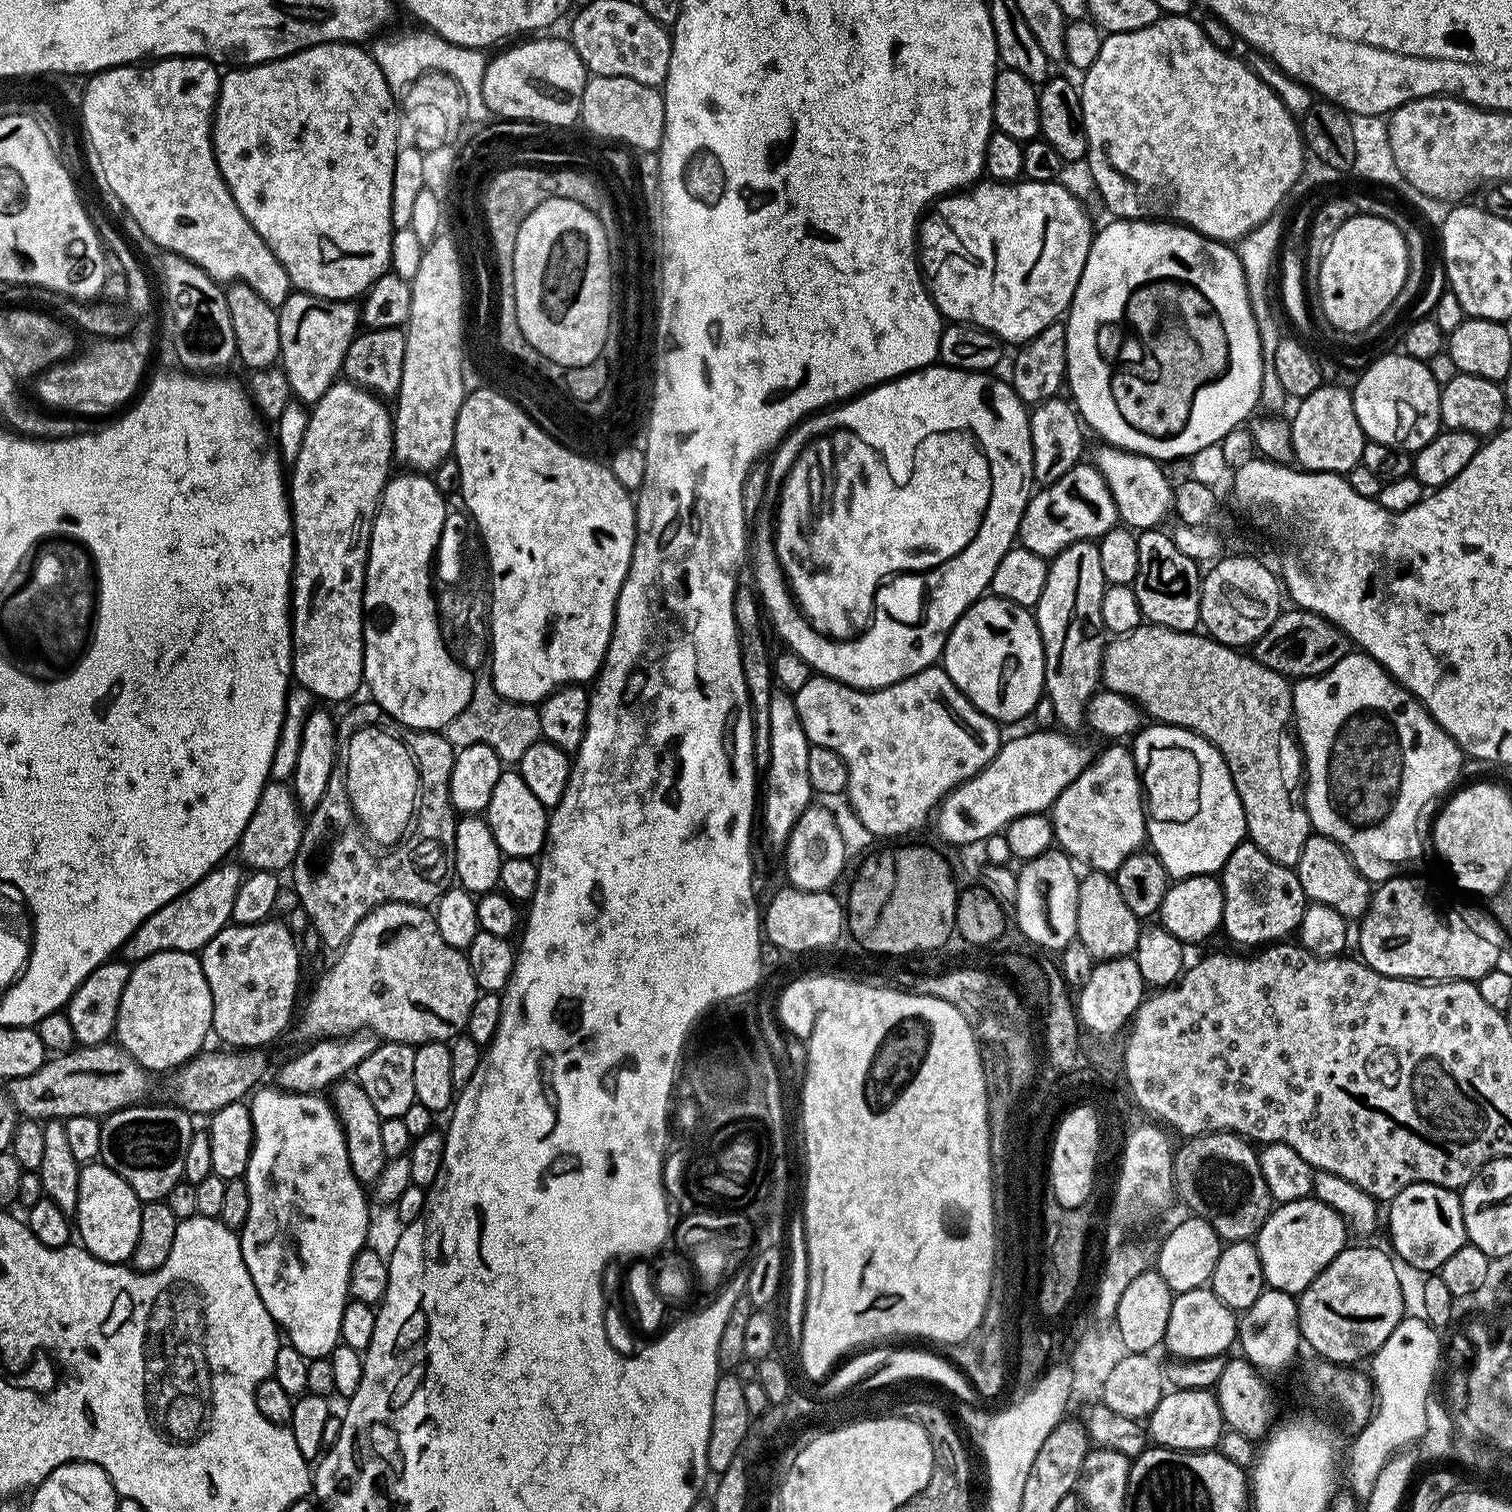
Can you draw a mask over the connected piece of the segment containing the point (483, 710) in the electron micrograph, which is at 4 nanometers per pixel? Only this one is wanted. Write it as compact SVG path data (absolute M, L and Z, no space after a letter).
M487 667L478 669L472 697L462 711L456 715L442 730L444 736L452 743L452 747L459 750L466 746L485 744L498 754L501 765L519 765L522 754L530 750L542 739L540 735L540 710L531 704L516 704L507 700L492 681L492 673Z

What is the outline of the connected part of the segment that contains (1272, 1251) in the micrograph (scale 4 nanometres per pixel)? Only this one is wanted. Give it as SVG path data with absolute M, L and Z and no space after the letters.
M1309 1198L1276 1204L1254 1237L1258 1258L1262 1258L1265 1285L1299 1297L1310 1282L1318 1278L1320 1271L1344 1251L1349 1243L1348 1236L1350 1228L1344 1217L1330 1210L1321 1200Z

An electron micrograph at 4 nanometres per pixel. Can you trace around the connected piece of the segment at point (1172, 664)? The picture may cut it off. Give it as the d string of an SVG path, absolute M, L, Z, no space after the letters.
M1144 622L1141 623L1139 628L1135 628L1133 632L1127 632L1125 636L1116 636L1107 641L1104 649L1102 684L1107 691L1127 696L1129 700L1139 704L1145 717L1152 716L1148 718L1161 724L1173 724L1179 728L1197 732L1202 738L1206 738L1212 743L1222 754L1222 758L1232 775L1234 786L1238 790L1238 798L1242 802L1242 810L1246 818L1246 826L1248 827L1246 833L1247 839L1260 847L1274 862L1278 862L1287 868L1295 869L1298 858L1302 858L1302 846L1306 846L1306 838L1313 831L1313 826L1308 821L1308 812L1304 808L1304 798L1302 795L1302 752L1298 747L1297 737L1294 735L1292 684L1287 676L1268 669L1243 651L1219 644L1219 642L1207 634L1201 634L1199 631L1175 632L1169 628L1163 628L1161 624Z

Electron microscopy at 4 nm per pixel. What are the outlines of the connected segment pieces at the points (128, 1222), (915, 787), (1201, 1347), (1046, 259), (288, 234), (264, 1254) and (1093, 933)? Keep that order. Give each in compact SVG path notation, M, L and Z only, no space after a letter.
M103 1162L87 1165L83 1169L82 1176L86 1181L88 1232L96 1243L95 1256L107 1264L124 1264L131 1261L132 1251L138 1242L138 1218L142 1202L136 1197L132 1187Z
M940 666L923 668L920 672L915 672L913 676L907 676L904 680L894 682L890 686L873 688L871 690L851 688L848 684L830 679L829 676L813 674L806 682L806 686L802 686L802 690L798 690L794 694L794 699L797 706L798 718L801 720L802 728L810 744L832 750L845 763L846 770L848 771L846 799L848 798L848 804L852 807L852 812L856 815L857 822L872 836L904 836L907 832L918 831L927 820L929 823L930 813L953 788L957 788L962 782L966 782L974 774L978 774L996 757L1002 743L1002 735L1000 736L1001 725L997 721L990 719L985 712L978 711L960 693L956 683L944 673L943 667Z
M1205 1286L1177 1292L1170 1306L1170 1322L1166 1322L1163 1347L1169 1348L1180 1362L1205 1360L1211 1356L1224 1356L1227 1348L1237 1343L1238 1316L1233 1309L1227 1308L1214 1294L1211 1287Z
M1021 179L1019 182L984 183L977 182L967 190L954 192L937 199L931 211L921 219L918 225L918 263L922 273L922 284L927 288L928 295L936 303L936 308L945 321L972 324L975 328L981 328L994 334L1005 345L1023 346L1038 334L1042 334L1042 330L1046 330L1046 326L1057 323L1067 313L1074 298L1074 290L1078 290L1078 282L1082 278L1086 258L1090 254L1094 227L1092 228L1092 220L1088 217L1087 210L1080 205L1079 198L1064 185L1064 182L1055 180L1034 182Z
M352 42L315 44L312 48L303 48L301 52L295 52L293 56L284 56L280 60L233 67L228 70L228 73L226 71L223 73L220 93L216 99L216 113L212 115L212 149L218 162L218 170L238 210L242 210L246 222L250 222L250 226L258 230L262 242L270 246L274 258L282 262L293 289L331 300L352 300L363 297L372 287L372 283L389 271L392 263L390 258L390 242L394 231L392 227L392 183L394 182L396 149L401 143L402 124L398 119L397 97L371 55L365 49L363 52L360 48L363 47Z
M260 1086L251 1093L252 1110L252 1153L248 1163L246 1179L250 1190L250 1214L246 1214L244 1227L239 1229L242 1258L246 1262L246 1270L250 1270L250 1278L254 1278L254 1286L262 1298L262 1306L270 1310L270 1318L274 1318L277 1329L286 1337L287 1343L309 1358L328 1358L340 1343L340 1327L342 1326L342 1310L348 1305L348 1283L350 1282L350 1266L354 1258L366 1246L367 1230L370 1219L368 1200L364 1197L365 1185L350 1170L350 1158L346 1154L346 1138L336 1116L336 1109L323 1095L310 1092L286 1092L279 1087L264 1088Z
M1088 870L1079 877L1078 918L1076 919L1076 939L1090 950L1090 954L1099 962L1117 960L1123 956L1131 957L1138 946L1138 934L1142 927L1141 917L1126 906L1122 890L1118 890L1115 875L1106 872Z

